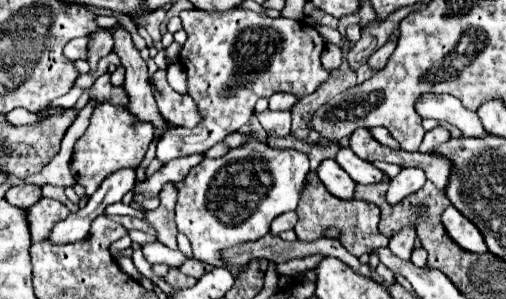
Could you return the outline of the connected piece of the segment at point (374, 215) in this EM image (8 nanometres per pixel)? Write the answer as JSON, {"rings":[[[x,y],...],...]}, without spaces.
{"rings":[[[310,172],[308,174],[308,186],[302,192],[300,204],[296,208],[298,214],[298,224],[294,226],[294,232],[298,236],[298,240],[316,240],[322,236],[322,232],[328,226],[336,226],[342,230],[342,246],[354,254],[354,256],[362,256],[362,254],[372,254],[376,248],[384,248],[388,244],[388,238],[378,230],[378,222],[380,222],[380,208],[372,202],[364,202],[364,200],[340,200],[336,196],[332,196],[322,180],[318,178],[318,174]]]}

